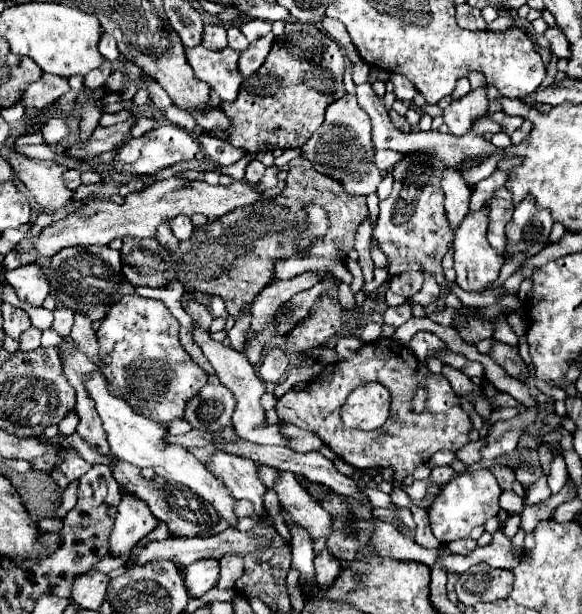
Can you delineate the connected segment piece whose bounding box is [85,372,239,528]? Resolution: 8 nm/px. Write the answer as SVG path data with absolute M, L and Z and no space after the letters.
M99 372L87 376L85 378L85 386L87 386L91 398L95 400L95 406L97 406L99 418L103 422L103 430L107 432L107 442L109 442L109 448L111 448L113 456L117 456L121 460L127 460L127 462L131 462L131 464L135 464L139 468L147 468L149 466L149 468L155 470L155 474L163 476L165 480L173 480L173 482L185 484L197 496L201 496L207 502L211 502L213 508L217 510L217 516L221 520L225 520L229 524L229 528L237 528L239 518L233 512L237 500L223 486L223 482L205 468L205 464L201 460L197 460L185 446L173 444L167 438L167 430L161 424L157 424L157 422L141 416L125 400L111 396L109 390L107 390L107 380L101 378Z

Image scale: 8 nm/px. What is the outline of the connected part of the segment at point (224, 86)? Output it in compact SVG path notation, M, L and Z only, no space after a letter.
M203 44L195 48L187 48L187 62L191 64L195 76L207 82L223 102L235 102L239 86L243 82L241 72L237 68L239 52L233 48L225 48L221 52L211 52Z

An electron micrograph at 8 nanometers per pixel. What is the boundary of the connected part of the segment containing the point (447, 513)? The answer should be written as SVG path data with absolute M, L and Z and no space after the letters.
M487 468L457 474L455 478L451 478L445 484L443 492L433 500L433 504L431 504L429 512L427 512L433 536L441 544L467 538L475 526L485 524L485 520L493 518L501 510L499 508L499 494L501 494L501 488L499 488L495 476Z

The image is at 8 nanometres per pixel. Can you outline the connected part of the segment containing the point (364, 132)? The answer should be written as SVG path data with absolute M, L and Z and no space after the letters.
M345 96L327 106L325 122L311 134L301 152L317 172L333 176L353 196L369 196L381 182L381 172L373 164L375 148L371 140L371 122L355 96Z

